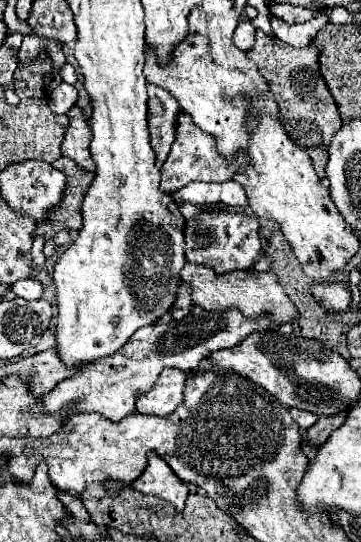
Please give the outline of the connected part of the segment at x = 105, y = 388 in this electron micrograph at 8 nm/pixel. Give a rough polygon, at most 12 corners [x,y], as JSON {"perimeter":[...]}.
{"perimeter":[[239,310],[145,326],[39,400],[45,414],[135,412],[165,366],[277,326]]}

